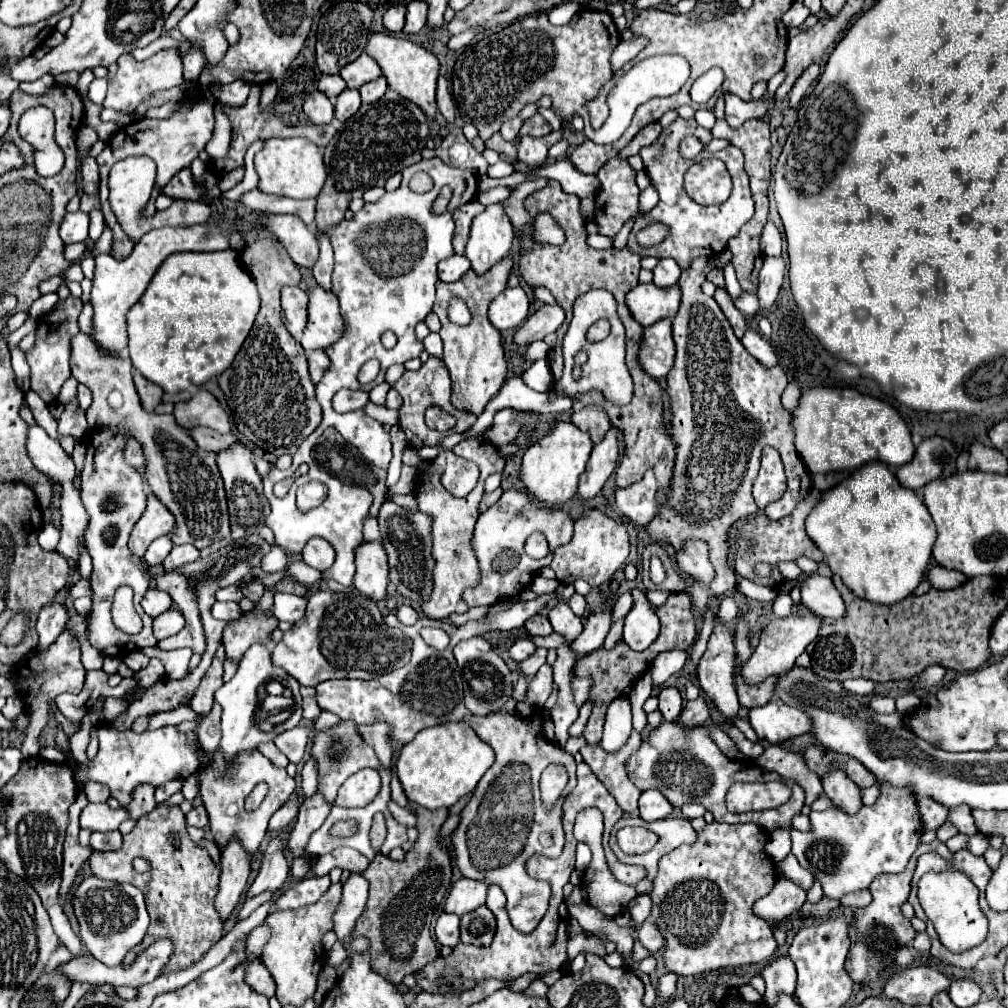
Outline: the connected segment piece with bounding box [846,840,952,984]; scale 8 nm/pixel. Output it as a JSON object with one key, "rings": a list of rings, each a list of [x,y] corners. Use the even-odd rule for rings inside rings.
{"rings":[[[934,840],[930,844],[920,844],[916,848],[916,852],[912,854],[908,866],[904,868],[904,872],[900,872],[900,874],[880,874],[878,878],[874,878],[874,882],[870,884],[872,902],[864,910],[856,910],[856,914],[852,916],[850,930],[848,930],[852,944],[850,944],[850,954],[846,958],[846,972],[856,984],[862,984],[868,978],[870,968],[874,968],[876,972],[888,970],[894,964],[894,954],[892,952],[902,948],[902,946],[908,946],[914,940],[916,930],[910,926],[910,920],[902,914],[900,906],[908,900],[910,880],[912,880],[912,874],[914,874],[914,868],[916,868],[916,860],[924,852],[936,852],[942,858],[948,858],[948,860],[952,858],[952,852],[940,840]]]}

